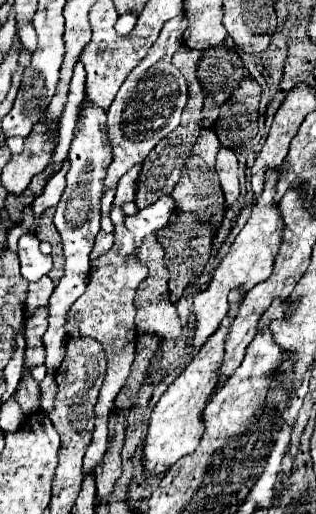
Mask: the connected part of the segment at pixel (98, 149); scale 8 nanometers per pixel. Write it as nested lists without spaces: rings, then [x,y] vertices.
[[[81,103],[79,115],[81,127],[77,129],[71,147],[69,147],[69,171],[67,171],[67,187],[61,195],[61,201],[57,203],[55,213],[55,227],[63,239],[63,251],[65,251],[65,273],[59,279],[51,299],[49,299],[49,317],[47,317],[47,331],[43,335],[43,345],[47,353],[47,373],[53,375],[57,371],[57,365],[61,365],[65,355],[65,343],[67,333],[63,329],[65,317],[69,311],[69,305],[77,297],[81,297],[87,289],[89,281],[89,253],[93,249],[95,235],[99,233],[99,215],[101,215],[101,175],[107,175],[107,167],[113,161],[109,135],[107,135],[107,113],[97,105],[85,105]]]

